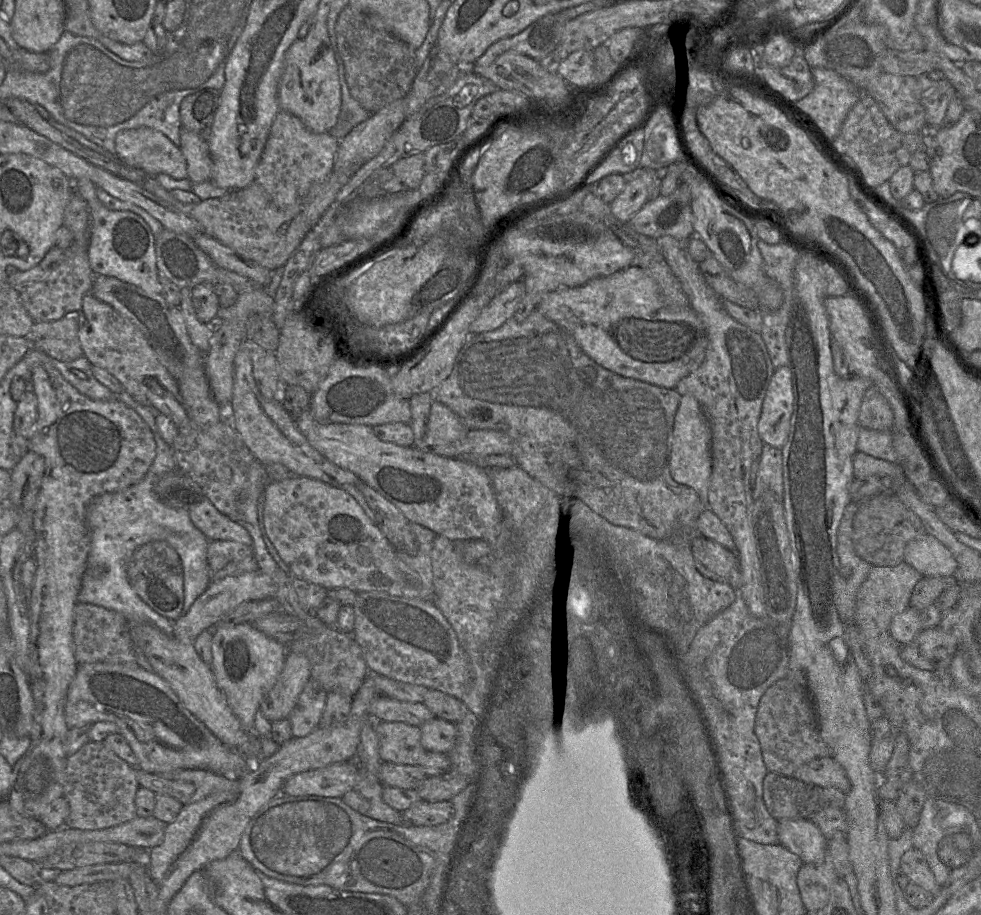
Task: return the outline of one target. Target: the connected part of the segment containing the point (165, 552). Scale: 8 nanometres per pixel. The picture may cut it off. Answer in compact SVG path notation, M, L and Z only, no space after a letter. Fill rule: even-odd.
M151 541L138 547L128 562L127 574L136 594L153 611L171 621L182 616L184 606L182 562L177 551L166 541Z

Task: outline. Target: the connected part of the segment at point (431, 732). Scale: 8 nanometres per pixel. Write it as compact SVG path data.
M434 716L419 728L421 744L427 752L447 754L455 746L458 734L456 724Z

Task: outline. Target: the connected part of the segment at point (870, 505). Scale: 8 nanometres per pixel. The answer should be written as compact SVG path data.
M880 493L860 502L852 520L852 542L859 557L872 566L896 566L904 561L908 542L927 534L920 518L894 493Z

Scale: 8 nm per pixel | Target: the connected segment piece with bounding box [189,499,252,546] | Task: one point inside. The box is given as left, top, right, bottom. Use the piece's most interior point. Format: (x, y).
(215, 525)

